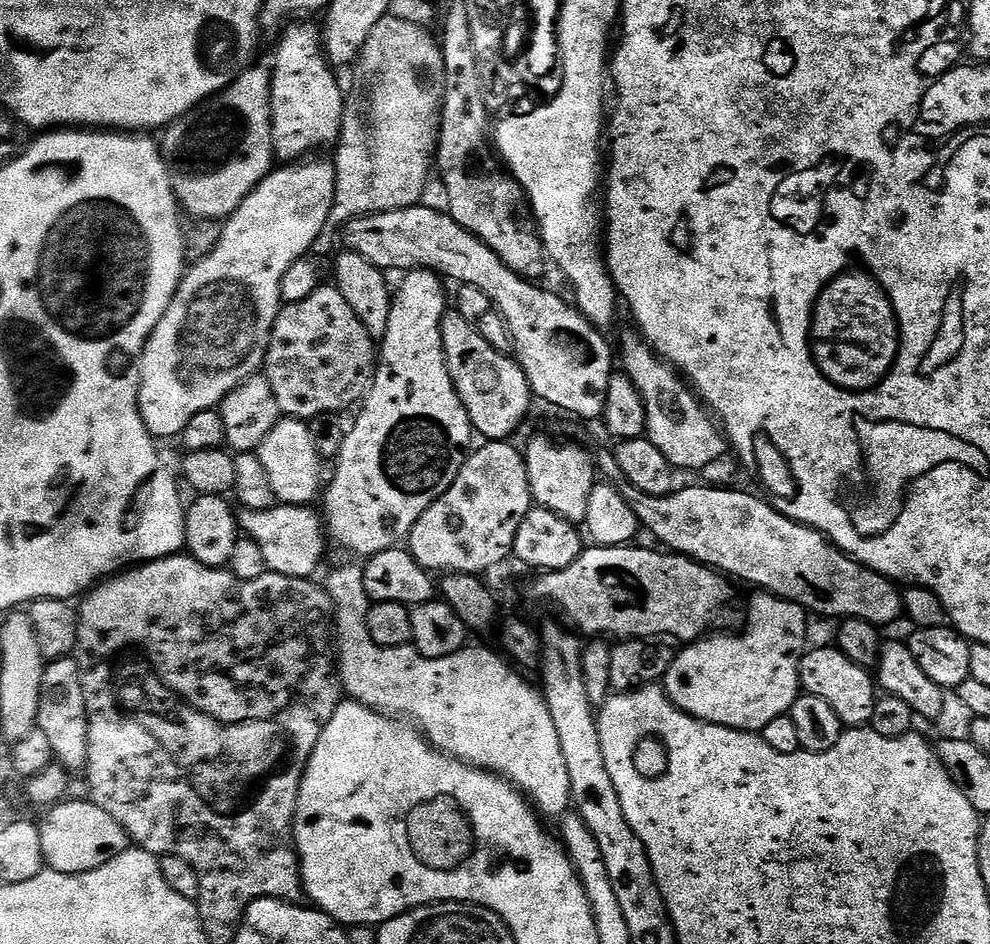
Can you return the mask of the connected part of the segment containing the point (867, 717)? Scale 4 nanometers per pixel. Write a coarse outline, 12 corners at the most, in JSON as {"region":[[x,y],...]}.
{"region":[[835,646],[805,651],[801,689],[841,725],[871,725],[878,685]]}

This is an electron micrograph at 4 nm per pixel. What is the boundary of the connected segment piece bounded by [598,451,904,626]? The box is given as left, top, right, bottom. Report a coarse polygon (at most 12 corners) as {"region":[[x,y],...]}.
{"region":[[598,472],[675,555],[809,614],[904,616],[893,581],[748,492]]}

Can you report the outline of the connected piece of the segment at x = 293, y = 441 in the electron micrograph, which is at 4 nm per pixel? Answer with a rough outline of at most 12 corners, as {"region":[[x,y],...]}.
{"region":[[282,418],[258,455],[279,503],[321,495],[305,421]]}

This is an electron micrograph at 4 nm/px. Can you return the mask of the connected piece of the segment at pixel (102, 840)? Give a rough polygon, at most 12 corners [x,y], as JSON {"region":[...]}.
{"region":[[87,798],[40,824],[51,871],[98,870],[130,846],[126,830]]}

